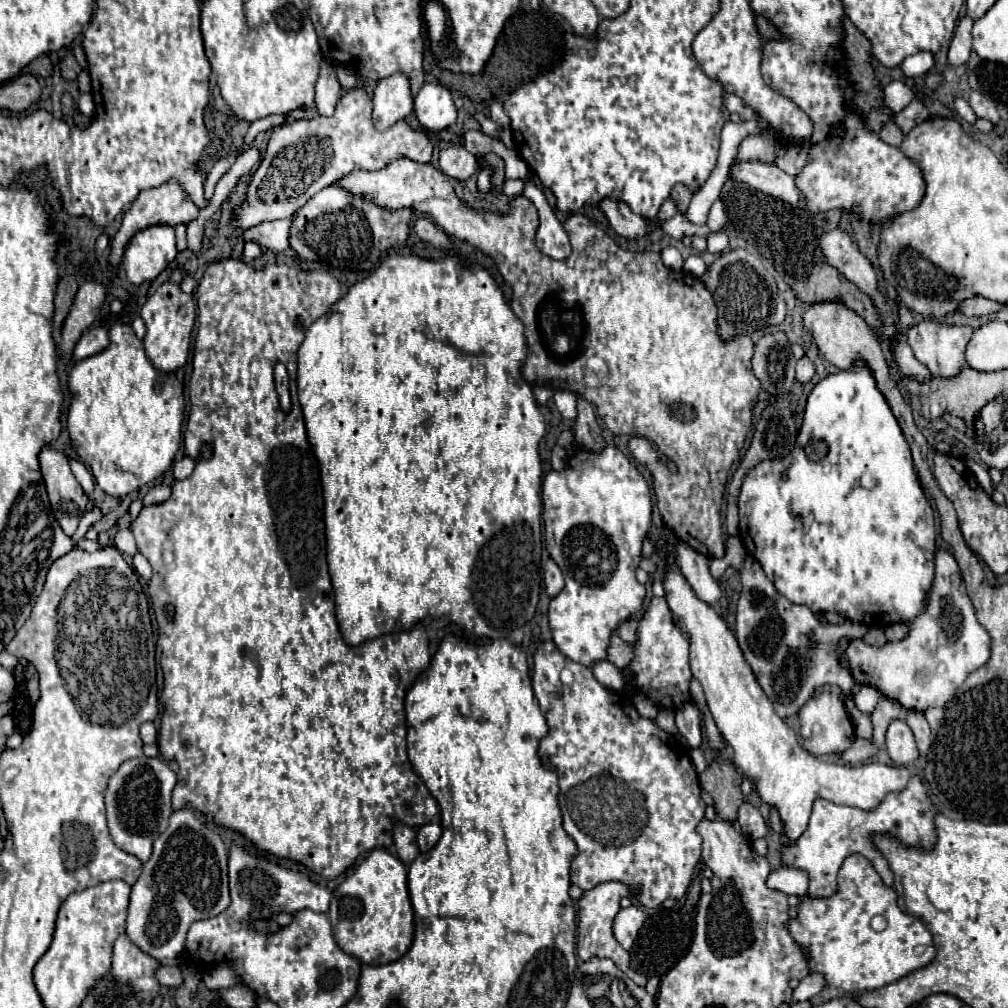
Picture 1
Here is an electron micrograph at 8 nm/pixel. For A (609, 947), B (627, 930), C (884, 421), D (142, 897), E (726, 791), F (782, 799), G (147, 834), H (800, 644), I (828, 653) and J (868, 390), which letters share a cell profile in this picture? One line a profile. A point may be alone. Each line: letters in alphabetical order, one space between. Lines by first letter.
A
B
C J
D
E
F
G
H I

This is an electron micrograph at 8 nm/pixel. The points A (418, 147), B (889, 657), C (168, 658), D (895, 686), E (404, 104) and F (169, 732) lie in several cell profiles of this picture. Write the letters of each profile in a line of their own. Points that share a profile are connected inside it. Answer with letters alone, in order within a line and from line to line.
A
B D
C F
E

